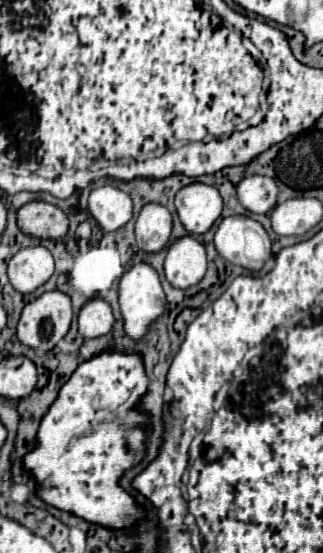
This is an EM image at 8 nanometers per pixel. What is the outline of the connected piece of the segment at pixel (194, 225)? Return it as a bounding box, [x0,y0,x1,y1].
[175,183,223,233]

